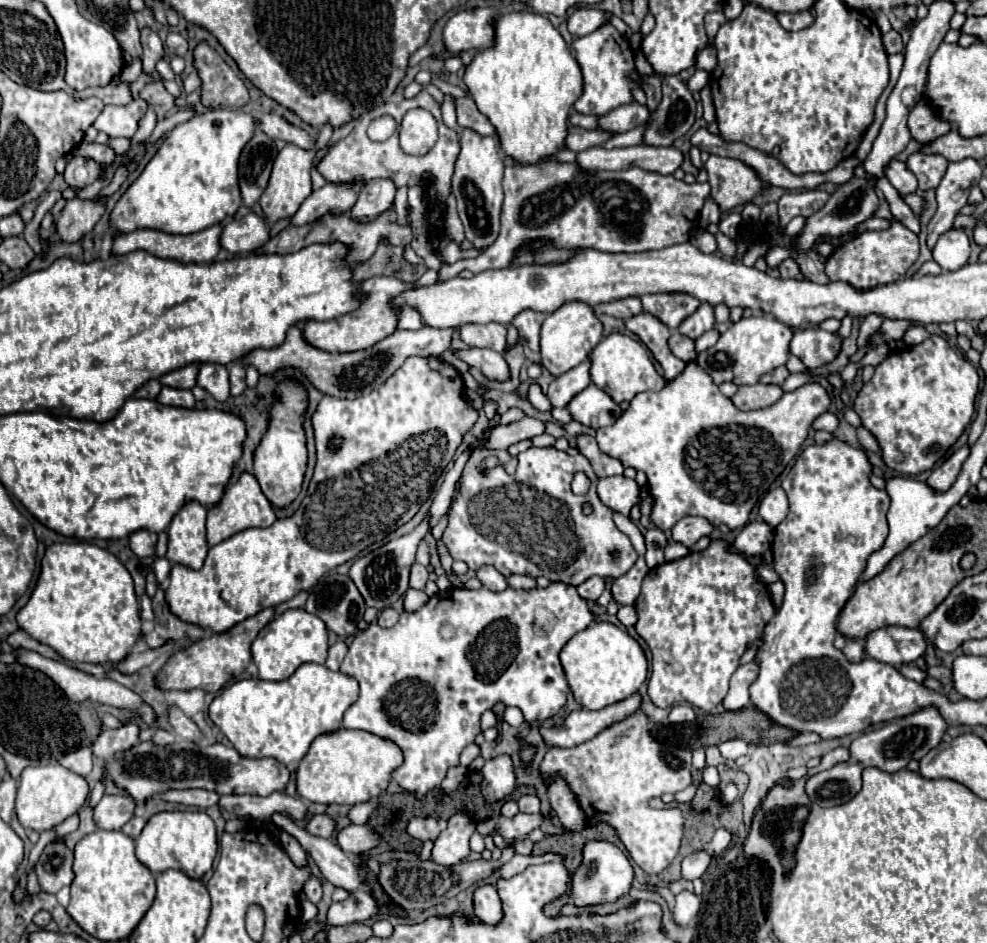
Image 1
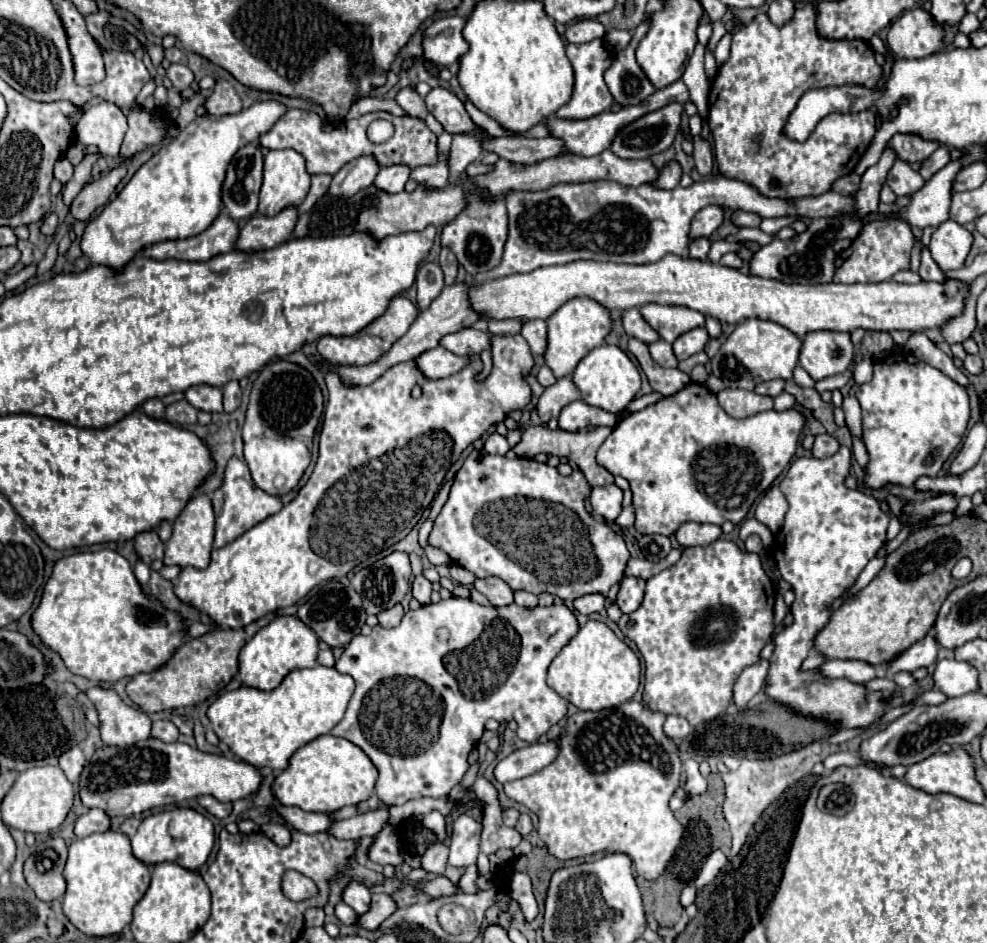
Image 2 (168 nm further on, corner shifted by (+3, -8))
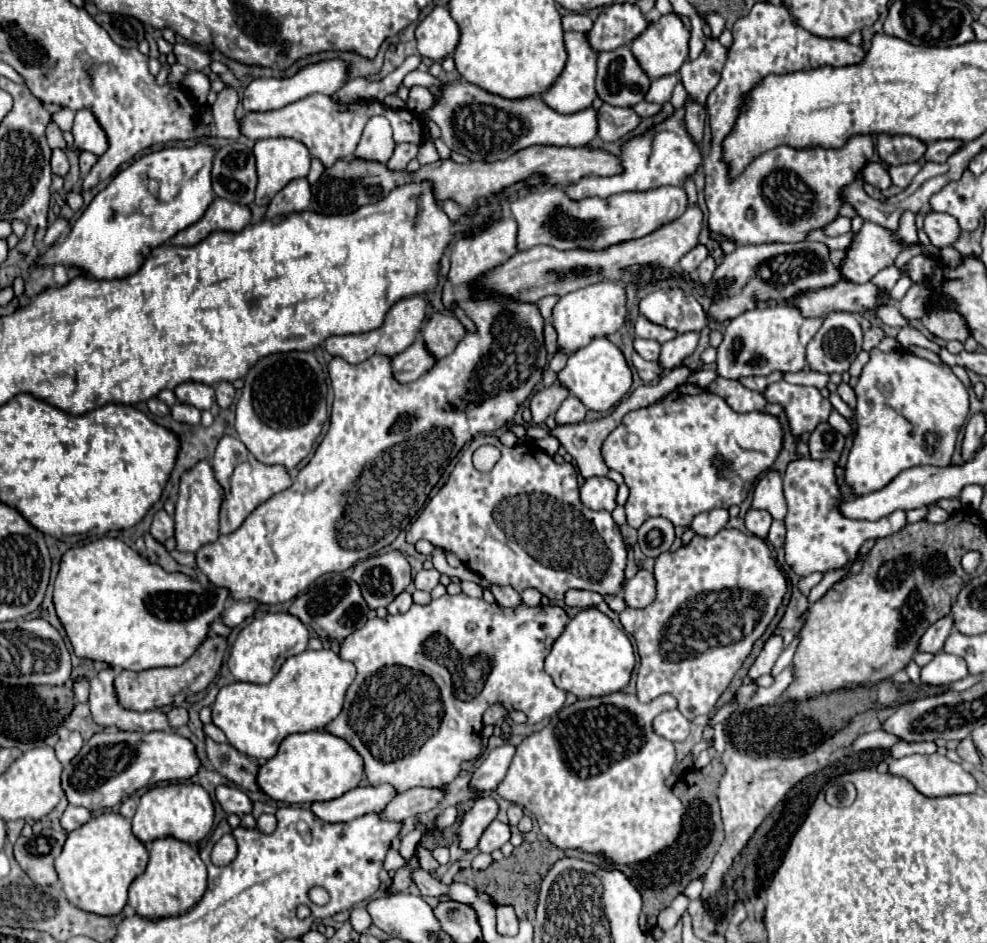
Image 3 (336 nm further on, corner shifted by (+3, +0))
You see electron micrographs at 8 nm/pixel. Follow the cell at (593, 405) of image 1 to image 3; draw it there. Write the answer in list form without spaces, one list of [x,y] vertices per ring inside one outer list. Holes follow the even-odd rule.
[[[569,396],[557,410],[555,420],[557,420],[557,424],[577,424],[577,422],[585,420],[585,414],[587,414],[587,408],[583,406],[583,402],[575,396]]]

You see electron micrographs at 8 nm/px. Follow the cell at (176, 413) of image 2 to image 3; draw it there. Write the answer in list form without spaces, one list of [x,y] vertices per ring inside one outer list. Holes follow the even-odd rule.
[[[177,402],[177,404],[171,408],[171,414],[173,414],[175,420],[187,422],[187,424],[199,424],[199,420],[201,420],[201,412],[199,412],[195,406],[181,404],[181,402]]]

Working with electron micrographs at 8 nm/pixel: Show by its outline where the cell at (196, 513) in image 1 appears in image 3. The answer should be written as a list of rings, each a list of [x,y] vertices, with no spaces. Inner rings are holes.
[[[199,462],[187,470],[179,484],[179,500],[175,504],[175,542],[181,552],[197,552],[205,544],[211,544],[219,538],[219,506],[223,490],[213,478],[209,462]]]

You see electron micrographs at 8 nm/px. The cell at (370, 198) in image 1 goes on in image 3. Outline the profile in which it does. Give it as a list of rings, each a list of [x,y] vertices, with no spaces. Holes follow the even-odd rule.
[[[399,144],[387,162],[389,170],[405,170],[407,164],[417,156],[417,146],[415,144]]]

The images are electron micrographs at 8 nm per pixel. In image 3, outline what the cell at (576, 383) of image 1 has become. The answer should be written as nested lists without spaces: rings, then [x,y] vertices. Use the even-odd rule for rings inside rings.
[[[555,382],[543,390],[539,390],[533,398],[531,398],[531,412],[533,412],[533,420],[537,424],[545,422],[547,416],[555,414],[557,408],[561,406],[561,402],[569,396],[569,390],[561,384],[561,382]]]

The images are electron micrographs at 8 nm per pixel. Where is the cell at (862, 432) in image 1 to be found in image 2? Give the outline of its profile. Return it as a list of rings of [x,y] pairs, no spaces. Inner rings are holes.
[[[845,396],[843,398],[843,412],[845,412],[847,428],[855,436],[861,436],[861,406],[859,406],[855,396]]]

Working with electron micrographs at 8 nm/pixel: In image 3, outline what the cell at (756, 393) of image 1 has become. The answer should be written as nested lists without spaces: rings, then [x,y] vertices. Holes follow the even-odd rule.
[[[715,378],[709,386],[709,392],[715,392],[721,396],[735,412],[753,412],[753,410],[763,410],[767,400],[763,394],[753,392],[745,388],[739,380],[727,380],[727,378]]]

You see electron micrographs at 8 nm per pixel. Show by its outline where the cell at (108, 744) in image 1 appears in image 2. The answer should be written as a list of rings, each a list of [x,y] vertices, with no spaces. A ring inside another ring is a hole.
[[[93,686],[87,696],[97,708],[101,740],[107,746],[131,746],[151,736],[151,718],[125,704],[115,690]]]

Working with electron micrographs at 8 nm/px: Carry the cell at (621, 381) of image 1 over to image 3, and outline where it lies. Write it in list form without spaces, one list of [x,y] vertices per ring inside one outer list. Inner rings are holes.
[[[595,338],[591,344],[571,354],[567,366],[557,374],[557,378],[573,396],[577,396],[589,410],[595,412],[607,412],[609,408],[617,406],[633,382],[633,374],[623,352],[607,338]]]

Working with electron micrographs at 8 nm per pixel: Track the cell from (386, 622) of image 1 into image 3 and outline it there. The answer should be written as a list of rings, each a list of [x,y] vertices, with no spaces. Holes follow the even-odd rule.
[[[401,592],[401,594],[387,606],[387,612],[389,612],[389,614],[403,614],[403,612],[407,612],[407,610],[411,608],[411,604],[413,604],[411,594]]]

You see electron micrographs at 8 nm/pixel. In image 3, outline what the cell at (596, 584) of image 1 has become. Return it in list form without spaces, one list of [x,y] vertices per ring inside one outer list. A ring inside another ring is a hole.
[[[569,590],[565,594],[565,604],[567,606],[575,606],[575,608],[593,608],[597,604],[603,602],[603,596],[597,592],[589,592],[589,590]]]

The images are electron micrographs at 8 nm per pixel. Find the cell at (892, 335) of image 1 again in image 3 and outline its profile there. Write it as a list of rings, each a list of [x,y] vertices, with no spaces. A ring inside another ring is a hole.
[[[871,326],[871,328],[863,334],[863,350],[875,348],[883,338],[885,338],[885,332],[883,332],[879,326]]]

